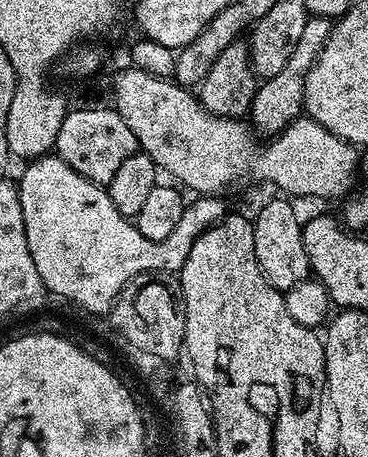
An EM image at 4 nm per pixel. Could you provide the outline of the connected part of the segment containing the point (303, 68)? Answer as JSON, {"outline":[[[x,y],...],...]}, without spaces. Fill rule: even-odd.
{"outline":[[[310,16],[309,21],[303,27],[303,35],[299,43],[295,43],[295,51],[291,51],[291,59],[287,59],[279,75],[264,78],[258,84],[257,93],[254,95],[247,114],[252,128],[258,134],[280,135],[292,121],[302,116],[305,108],[305,76],[311,71],[319,51],[323,51],[329,38],[329,32],[332,30],[333,21],[330,18]]]}

